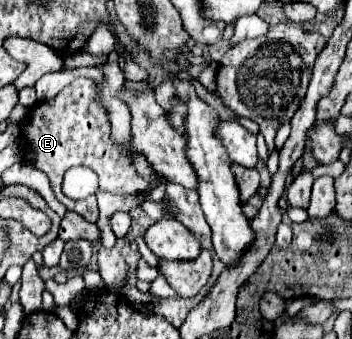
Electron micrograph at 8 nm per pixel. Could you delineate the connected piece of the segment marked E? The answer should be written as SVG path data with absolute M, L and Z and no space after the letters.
M79 78L79 80L71 82L53 100L37 102L33 106L33 110L29 112L29 120L27 120L25 158L35 168L39 168L41 172L45 172L49 176L55 196L59 198L59 202L63 202L67 206L67 210L73 210L91 222L97 220L95 194L91 194L83 200L73 200L61 192L61 182L69 168L73 168L73 166L91 168L99 176L99 190L105 190L105 192L145 194L149 188L147 182L133 170L129 158L113 146L109 136L111 136L111 128L109 128L107 114L103 110L103 102L97 96L93 80L87 80L87 78Z

